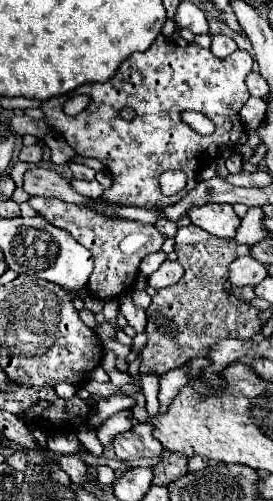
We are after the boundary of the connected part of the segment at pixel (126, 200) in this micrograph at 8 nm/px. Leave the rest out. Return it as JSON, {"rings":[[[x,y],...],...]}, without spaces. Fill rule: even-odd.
{"rings":[[[159,36],[149,50],[129,56],[107,82],[91,82],[77,86],[71,94],[89,94],[89,106],[77,116],[63,112],[63,102],[69,94],[43,102],[45,122],[59,132],[67,144],[87,158],[97,158],[105,164],[113,184],[103,192],[111,204],[147,206],[149,188],[159,188],[159,174],[165,170],[183,170],[187,174],[185,188],[195,188],[199,164],[215,158],[223,148],[233,146],[243,132],[239,108],[247,102],[249,90],[245,76],[251,72],[253,58],[245,50],[237,50],[227,58],[213,56],[211,50],[199,44],[179,46]],[[131,106],[135,118],[131,122],[119,116],[119,110]],[[183,110],[197,110],[215,122],[211,136],[201,136],[181,122]]]}

